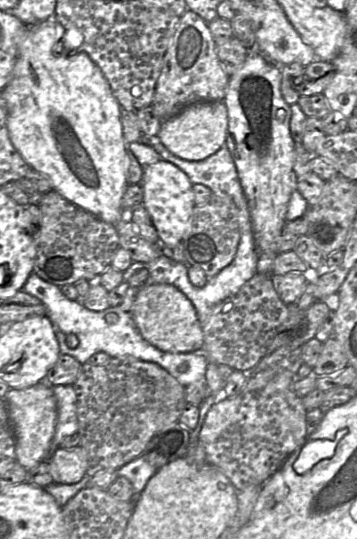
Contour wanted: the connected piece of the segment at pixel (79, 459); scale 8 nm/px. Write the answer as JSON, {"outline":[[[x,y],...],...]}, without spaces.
{"outline":[[[81,445],[71,449],[58,448],[48,462],[53,483],[57,484],[75,484],[85,477],[88,469],[88,455]]]}

